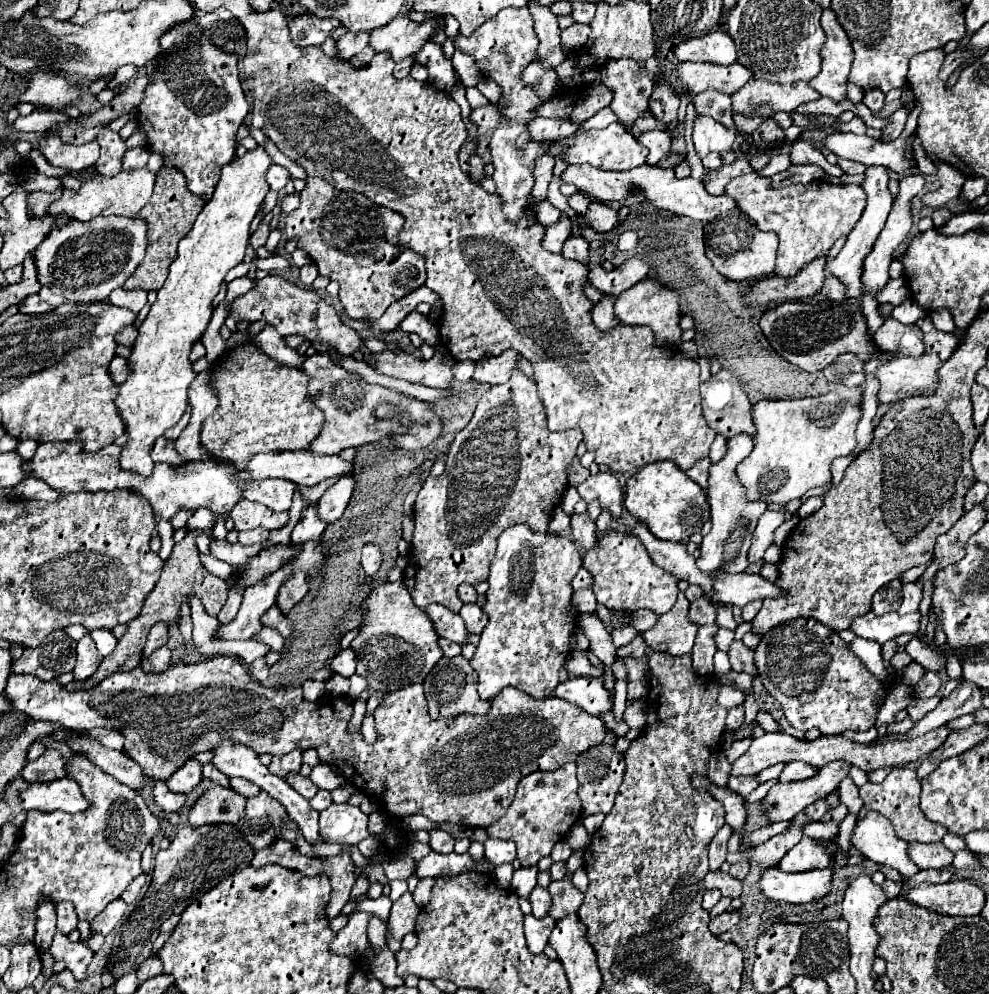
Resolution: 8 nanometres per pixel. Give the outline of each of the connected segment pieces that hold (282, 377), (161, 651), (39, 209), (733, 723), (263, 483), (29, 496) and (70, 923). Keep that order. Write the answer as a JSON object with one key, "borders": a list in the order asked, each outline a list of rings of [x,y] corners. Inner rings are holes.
{"borders":[[[[252,340],[242,342],[228,352],[222,352],[212,366],[212,386],[218,392],[216,410],[202,422],[200,440],[216,458],[232,462],[238,470],[246,468],[250,456],[260,452],[284,452],[308,448],[310,440],[318,438],[324,416],[308,396],[308,380],[300,368],[288,368],[266,356]]],[[[158,648],[150,654],[150,658],[146,658],[140,668],[146,670],[146,672],[164,672],[166,668],[170,668],[170,650],[168,648]]],[[[56,190],[56,192],[52,192],[52,194],[46,194],[46,192],[30,192],[30,194],[28,194],[28,206],[32,208],[34,216],[46,214],[46,208],[58,198],[60,192],[62,192],[62,190]]],[[[742,706],[732,708],[732,710],[728,712],[726,728],[728,728],[728,730],[738,730],[738,728],[742,726],[742,722],[744,722],[744,708],[742,708]]],[[[258,480],[258,482],[248,482],[248,486],[242,490],[242,498],[266,504],[274,512],[284,512],[292,504],[296,484],[290,480]]],[[[26,478],[22,480],[16,488],[14,488],[18,498],[24,500],[46,500],[54,502],[60,498],[58,491],[50,488],[46,482],[38,480],[38,478]]],[[[62,902],[62,904],[56,904],[56,914],[58,914],[58,930],[68,934],[70,930],[76,928],[78,924],[78,918],[76,918],[76,912],[74,912],[74,906],[70,902]]]]}

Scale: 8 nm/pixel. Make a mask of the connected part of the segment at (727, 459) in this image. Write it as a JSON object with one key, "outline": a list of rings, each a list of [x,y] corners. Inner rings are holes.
{"outline":[[[742,432],[738,436],[728,438],[728,450],[726,456],[710,466],[710,476],[708,476],[708,500],[712,506],[712,530],[710,534],[704,536],[700,544],[700,558],[696,560],[698,568],[704,572],[714,572],[714,570],[724,570],[724,572],[742,572],[748,566],[746,554],[750,548],[752,532],[758,524],[758,518],[768,510],[766,502],[750,502],[746,500],[746,490],[742,488],[738,476],[736,476],[736,464],[742,462],[752,450],[754,450],[754,440],[750,434]]]}

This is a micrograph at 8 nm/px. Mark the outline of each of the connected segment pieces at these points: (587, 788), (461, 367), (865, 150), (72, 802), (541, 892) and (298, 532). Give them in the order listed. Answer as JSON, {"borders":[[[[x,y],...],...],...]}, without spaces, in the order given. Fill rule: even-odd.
{"borders":[[[[608,730],[606,732],[606,740],[604,744],[596,744],[594,748],[590,748],[590,752],[582,752],[582,756],[578,756],[578,796],[582,800],[582,808],[584,808],[584,816],[594,814],[594,812],[602,812],[608,814],[614,806],[614,796],[622,784],[622,776],[624,776],[624,754],[620,754],[616,748],[616,736]]],[[[458,362],[456,366],[454,366],[456,370],[454,370],[454,378],[456,380],[460,380],[460,382],[468,382],[470,378],[472,378],[472,372],[474,372],[474,362]]],[[[916,102],[915,110],[908,115],[902,134],[900,134],[896,140],[892,140],[892,142],[886,142],[886,144],[884,144],[884,142],[880,142],[880,140],[876,140],[876,138],[870,138],[870,136],[866,136],[866,134],[856,136],[856,134],[836,132],[836,134],[828,136],[828,138],[822,142],[822,146],[826,148],[826,152],[834,152],[838,158],[848,158],[848,160],[854,160],[854,162],[862,162],[862,164],[866,164],[866,166],[882,166],[882,168],[892,170],[892,172],[896,172],[896,174],[910,174],[910,172],[916,168],[916,164],[906,158],[906,138],[916,131],[918,116],[921,110],[922,107],[920,103]]],[[[62,778],[54,782],[36,782],[30,784],[28,790],[20,792],[22,810],[42,810],[42,812],[86,812],[90,808],[90,800],[82,796],[82,788],[78,788],[76,780]]],[[[536,886],[536,888],[532,890],[532,894],[528,896],[528,900],[530,900],[530,904],[532,904],[532,914],[534,914],[536,918],[544,918],[544,916],[548,914],[548,908],[550,908],[550,904],[552,904],[552,898],[550,898],[550,892],[548,892],[546,888]]],[[[310,502],[310,508],[306,508],[306,512],[302,512],[298,524],[292,530],[292,542],[304,544],[304,542],[310,542],[310,540],[318,540],[326,526],[328,524],[324,520],[318,520],[316,504]]]]}

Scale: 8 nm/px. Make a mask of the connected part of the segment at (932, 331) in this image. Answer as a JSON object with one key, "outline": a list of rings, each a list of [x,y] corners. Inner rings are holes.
{"outline":[[[930,316],[918,320],[916,326],[924,332],[926,352],[940,356],[942,362],[946,362],[956,352],[956,348],[960,346],[960,338],[956,334],[946,334],[946,332],[936,330],[934,324],[932,324],[932,320],[930,320]]]}

